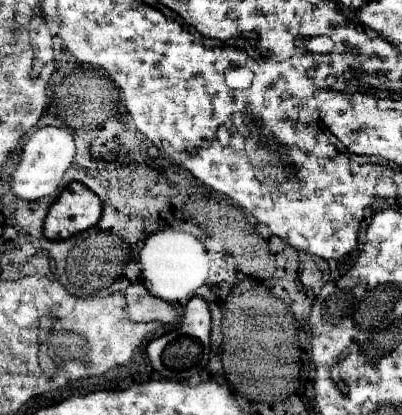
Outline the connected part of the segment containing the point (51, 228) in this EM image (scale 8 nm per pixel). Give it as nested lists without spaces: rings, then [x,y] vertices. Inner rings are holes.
[[[71,182],[49,208],[43,234],[49,240],[65,240],[95,226],[101,218],[101,200],[81,182]]]

